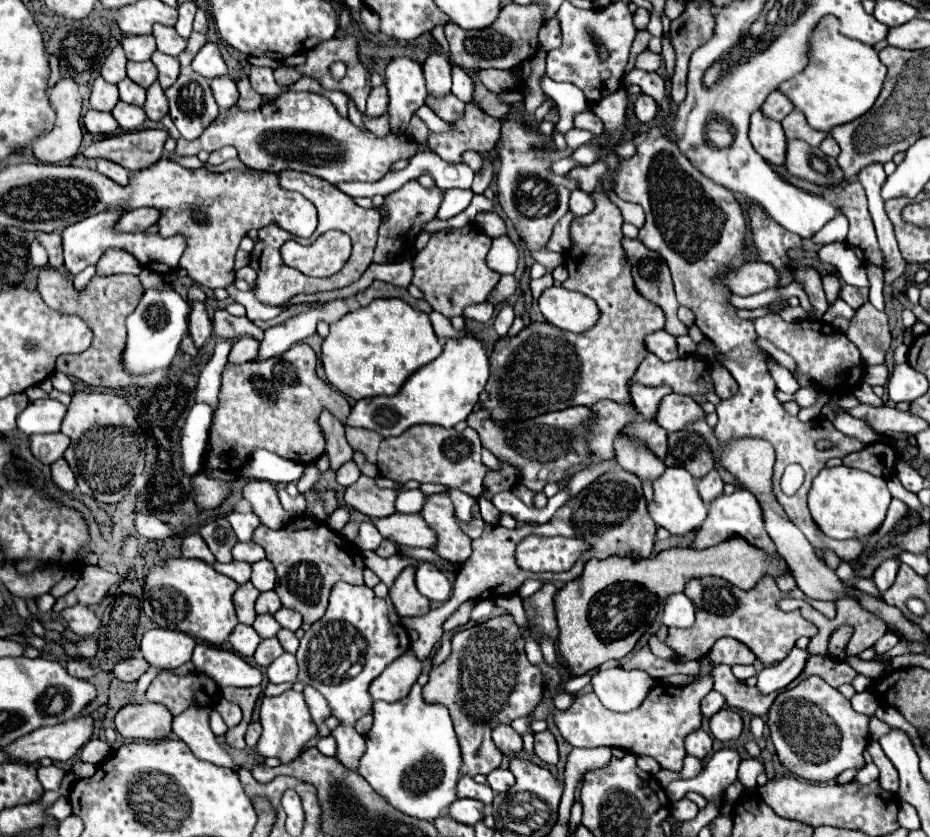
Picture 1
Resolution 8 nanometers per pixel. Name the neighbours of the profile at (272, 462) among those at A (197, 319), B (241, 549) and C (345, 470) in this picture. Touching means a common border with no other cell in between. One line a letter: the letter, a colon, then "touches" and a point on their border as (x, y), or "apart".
A: apart
B: apart
C: apart

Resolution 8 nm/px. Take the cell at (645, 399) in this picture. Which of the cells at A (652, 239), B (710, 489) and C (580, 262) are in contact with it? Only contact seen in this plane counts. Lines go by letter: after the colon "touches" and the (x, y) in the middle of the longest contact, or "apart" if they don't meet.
A: apart
B: apart
C: touches (629, 393)

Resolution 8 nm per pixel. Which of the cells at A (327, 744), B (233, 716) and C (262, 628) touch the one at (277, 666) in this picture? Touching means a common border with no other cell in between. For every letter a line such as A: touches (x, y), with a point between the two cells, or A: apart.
A: apart
B: apart
C: apart

